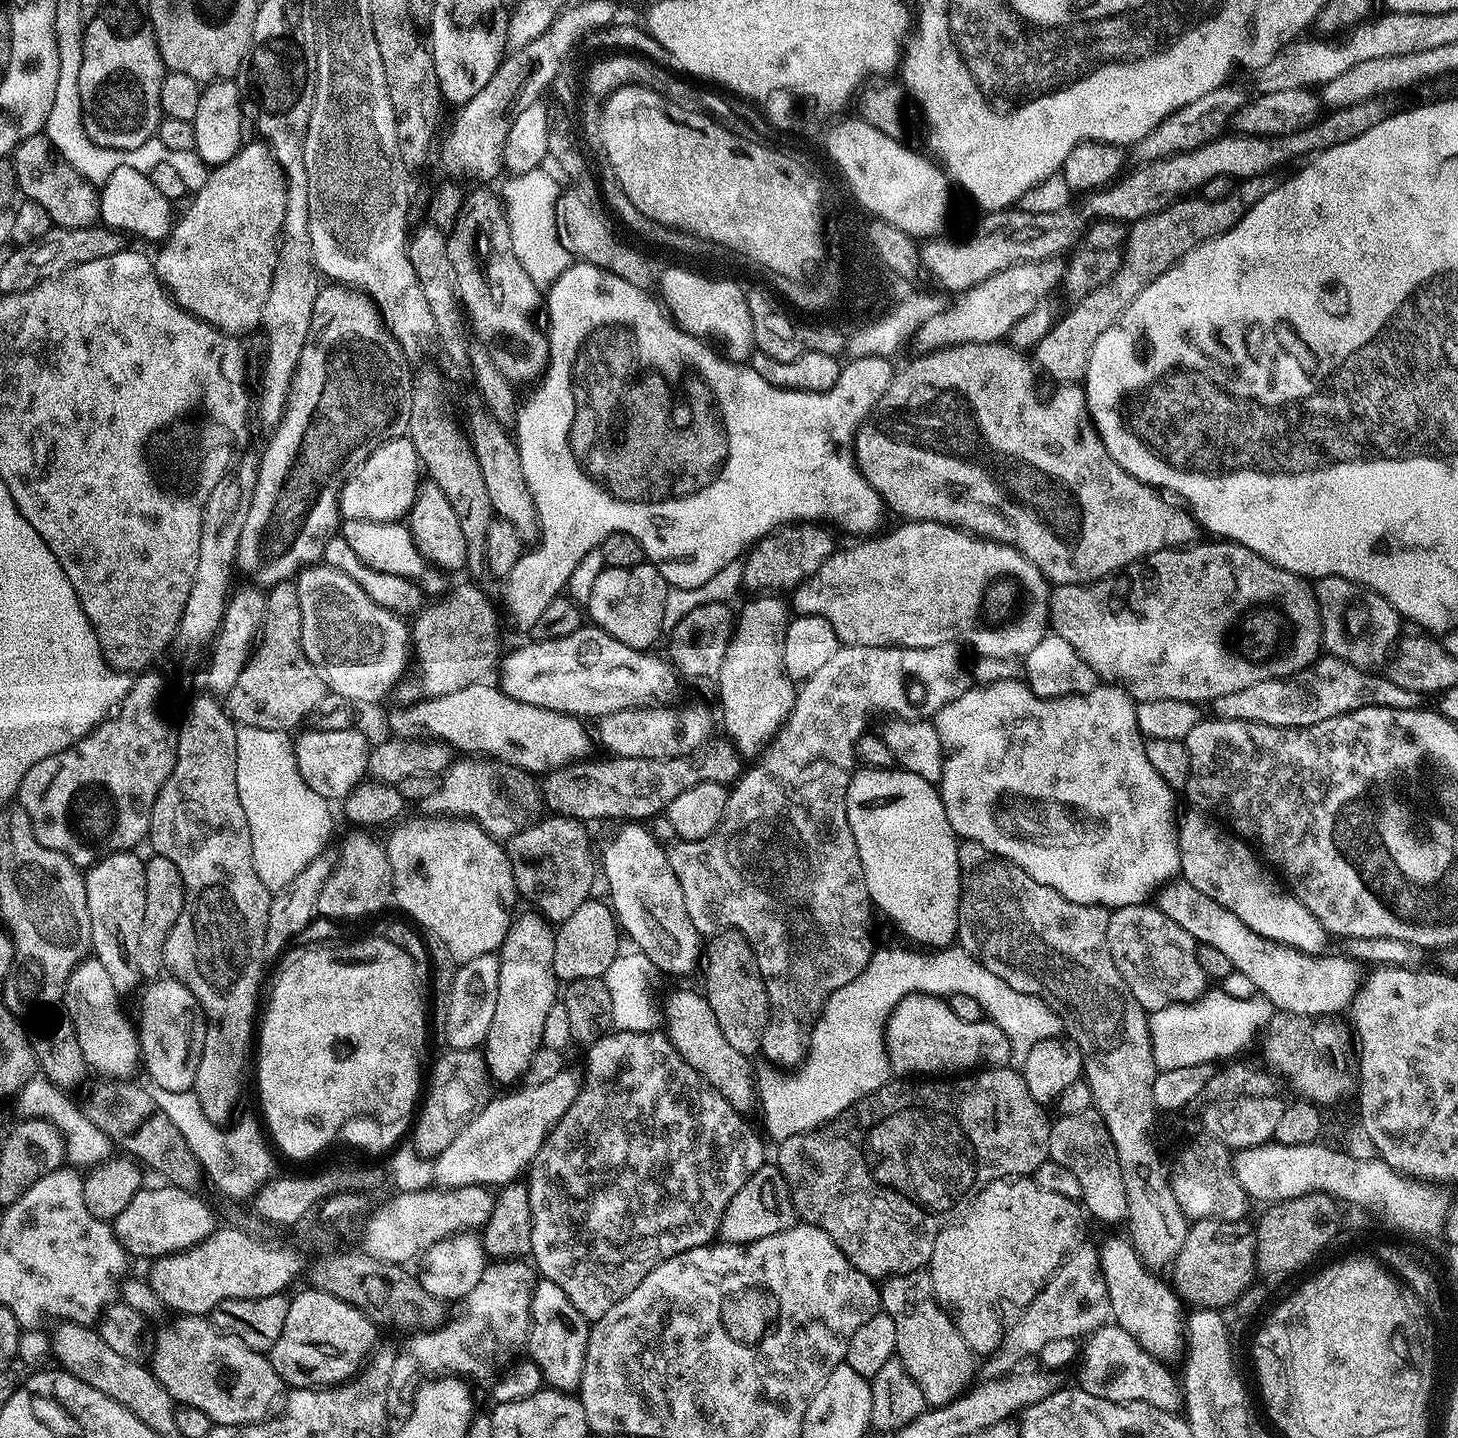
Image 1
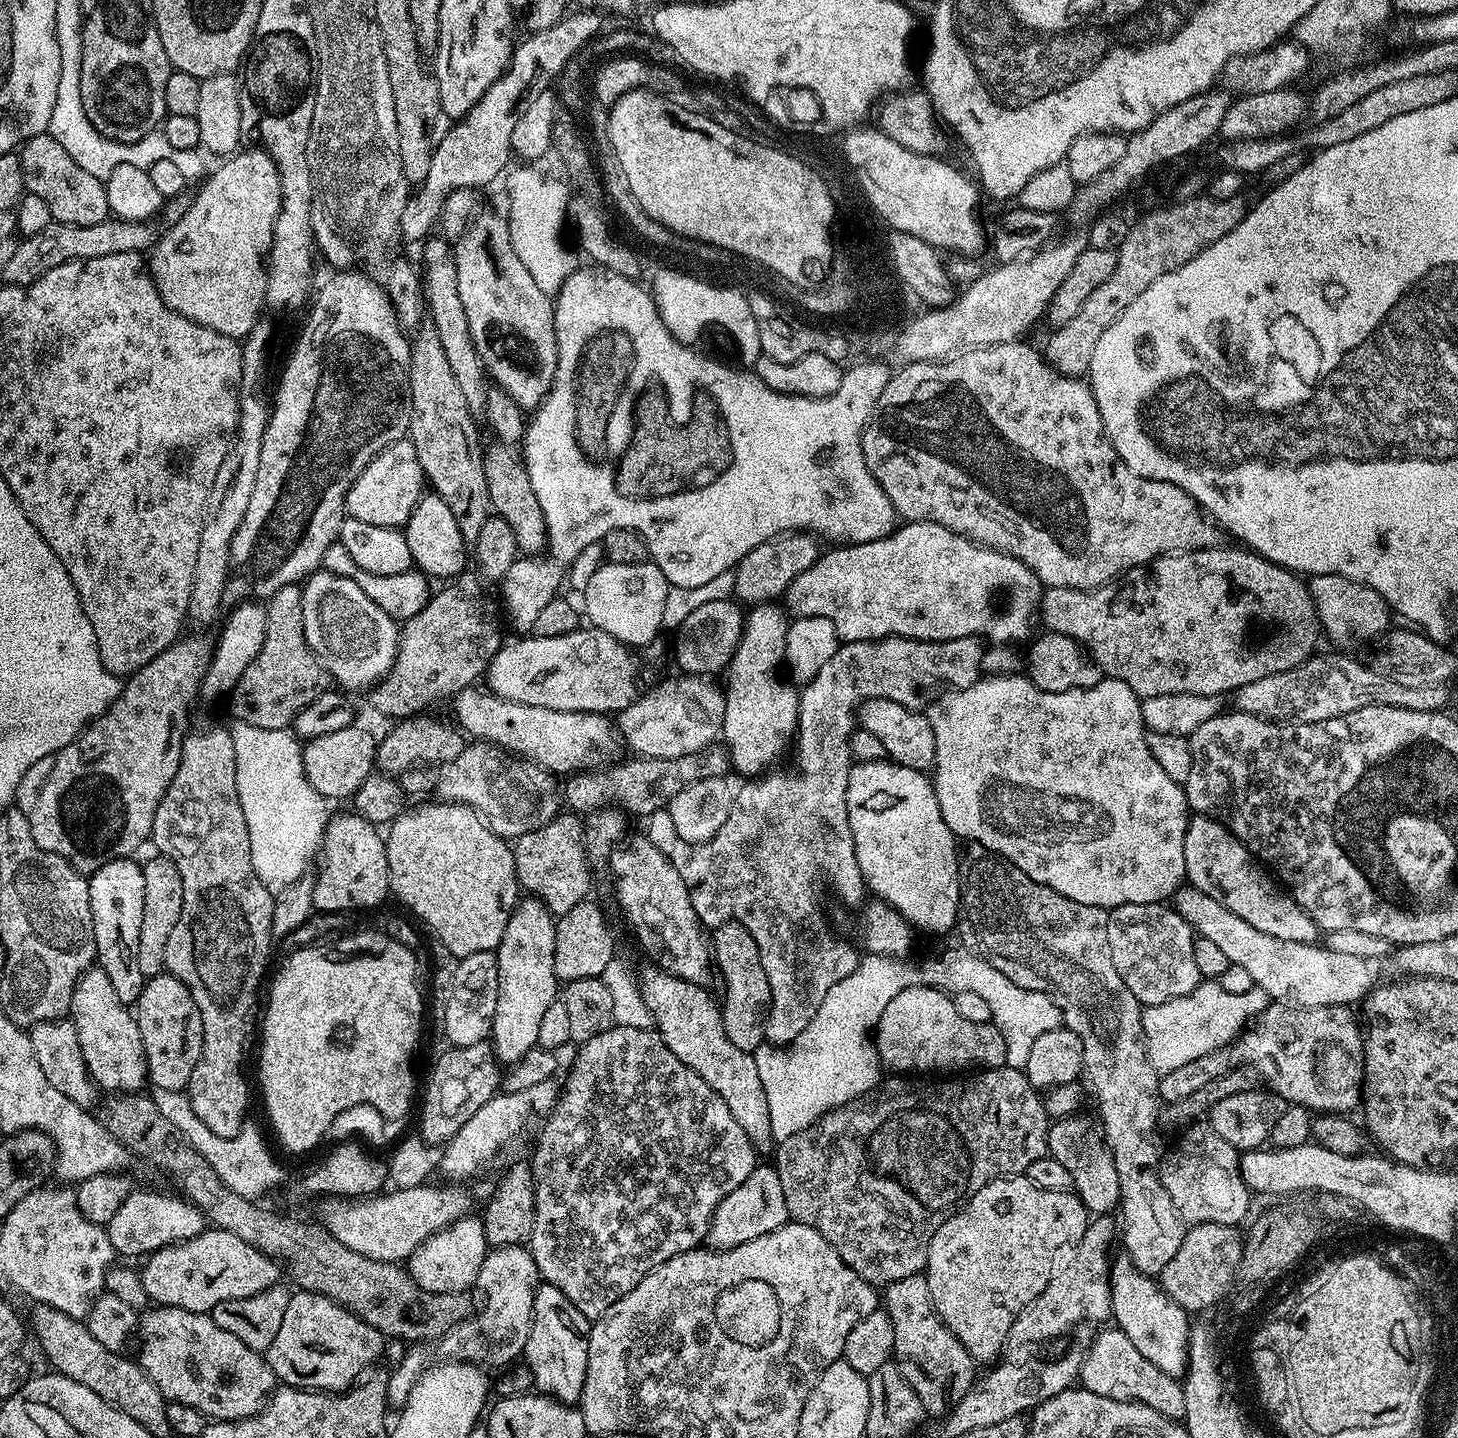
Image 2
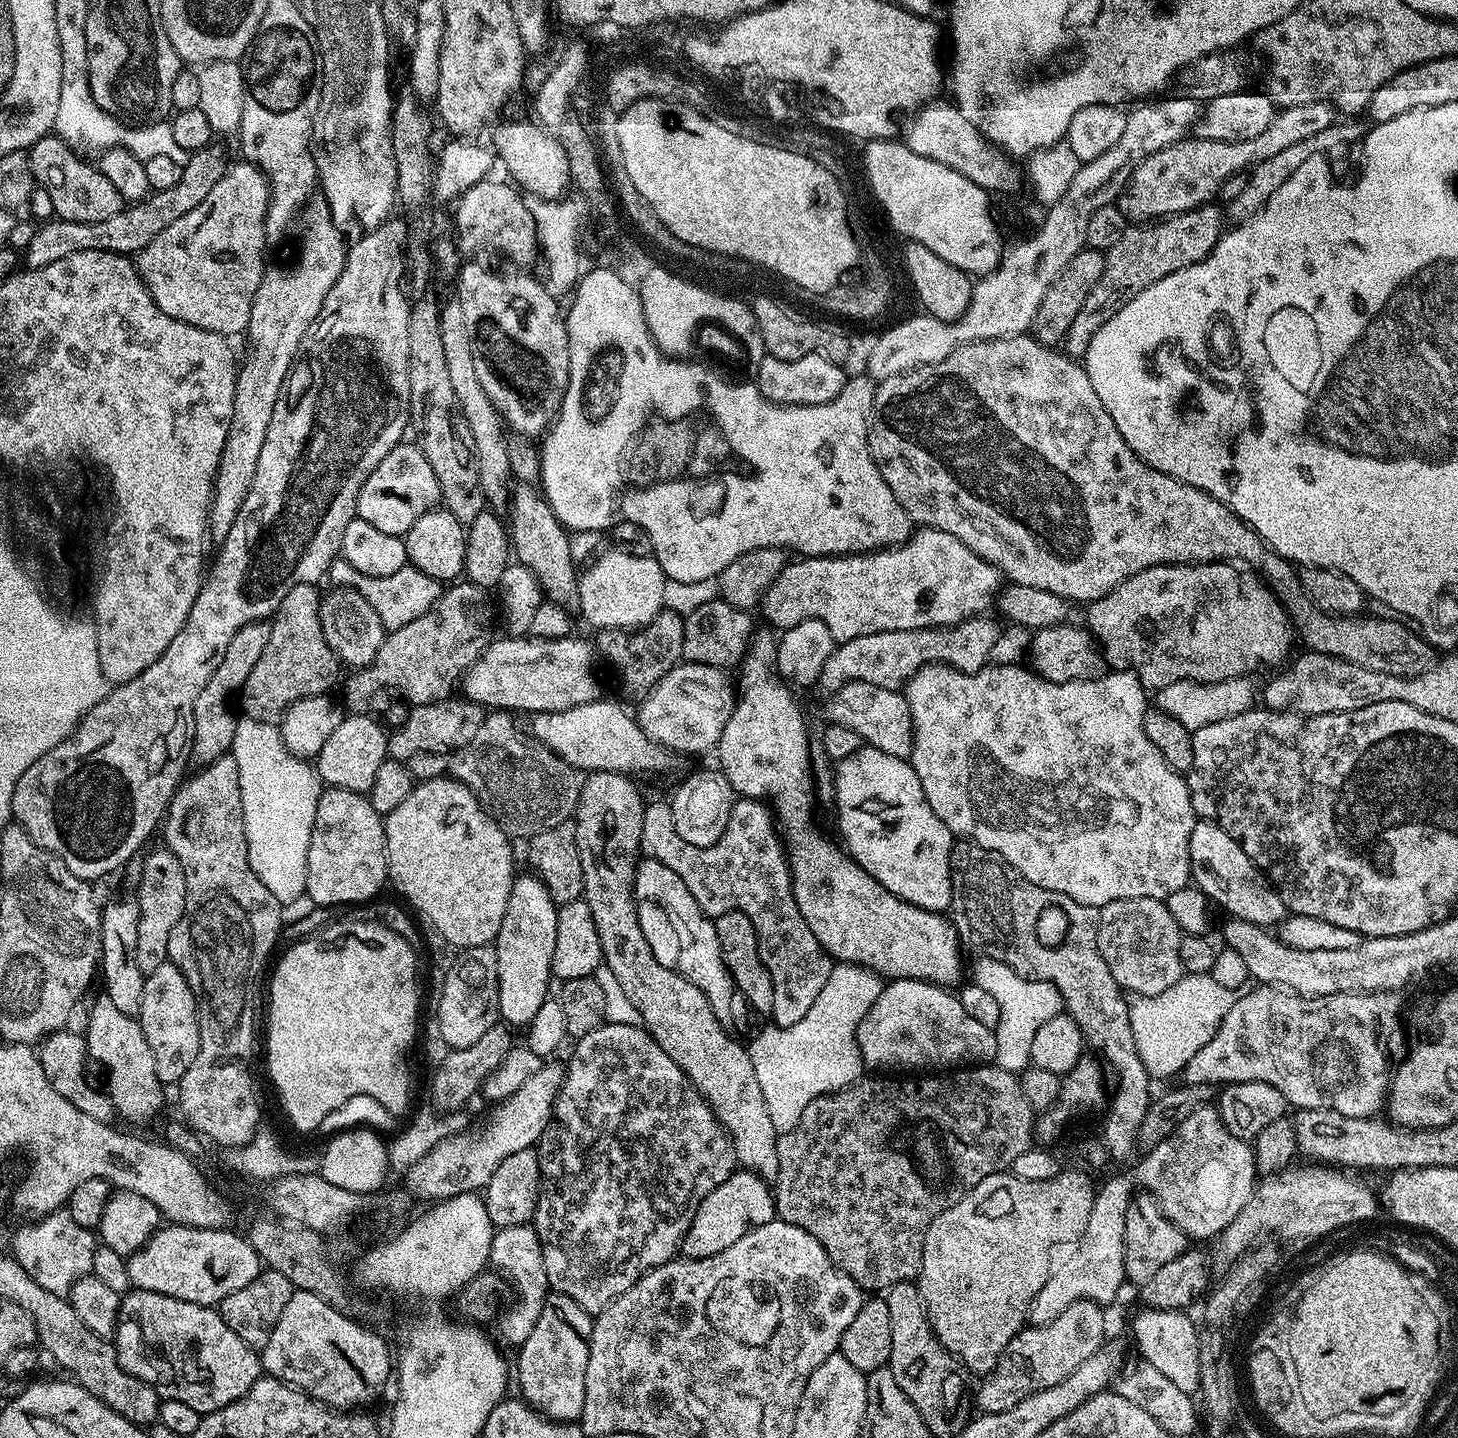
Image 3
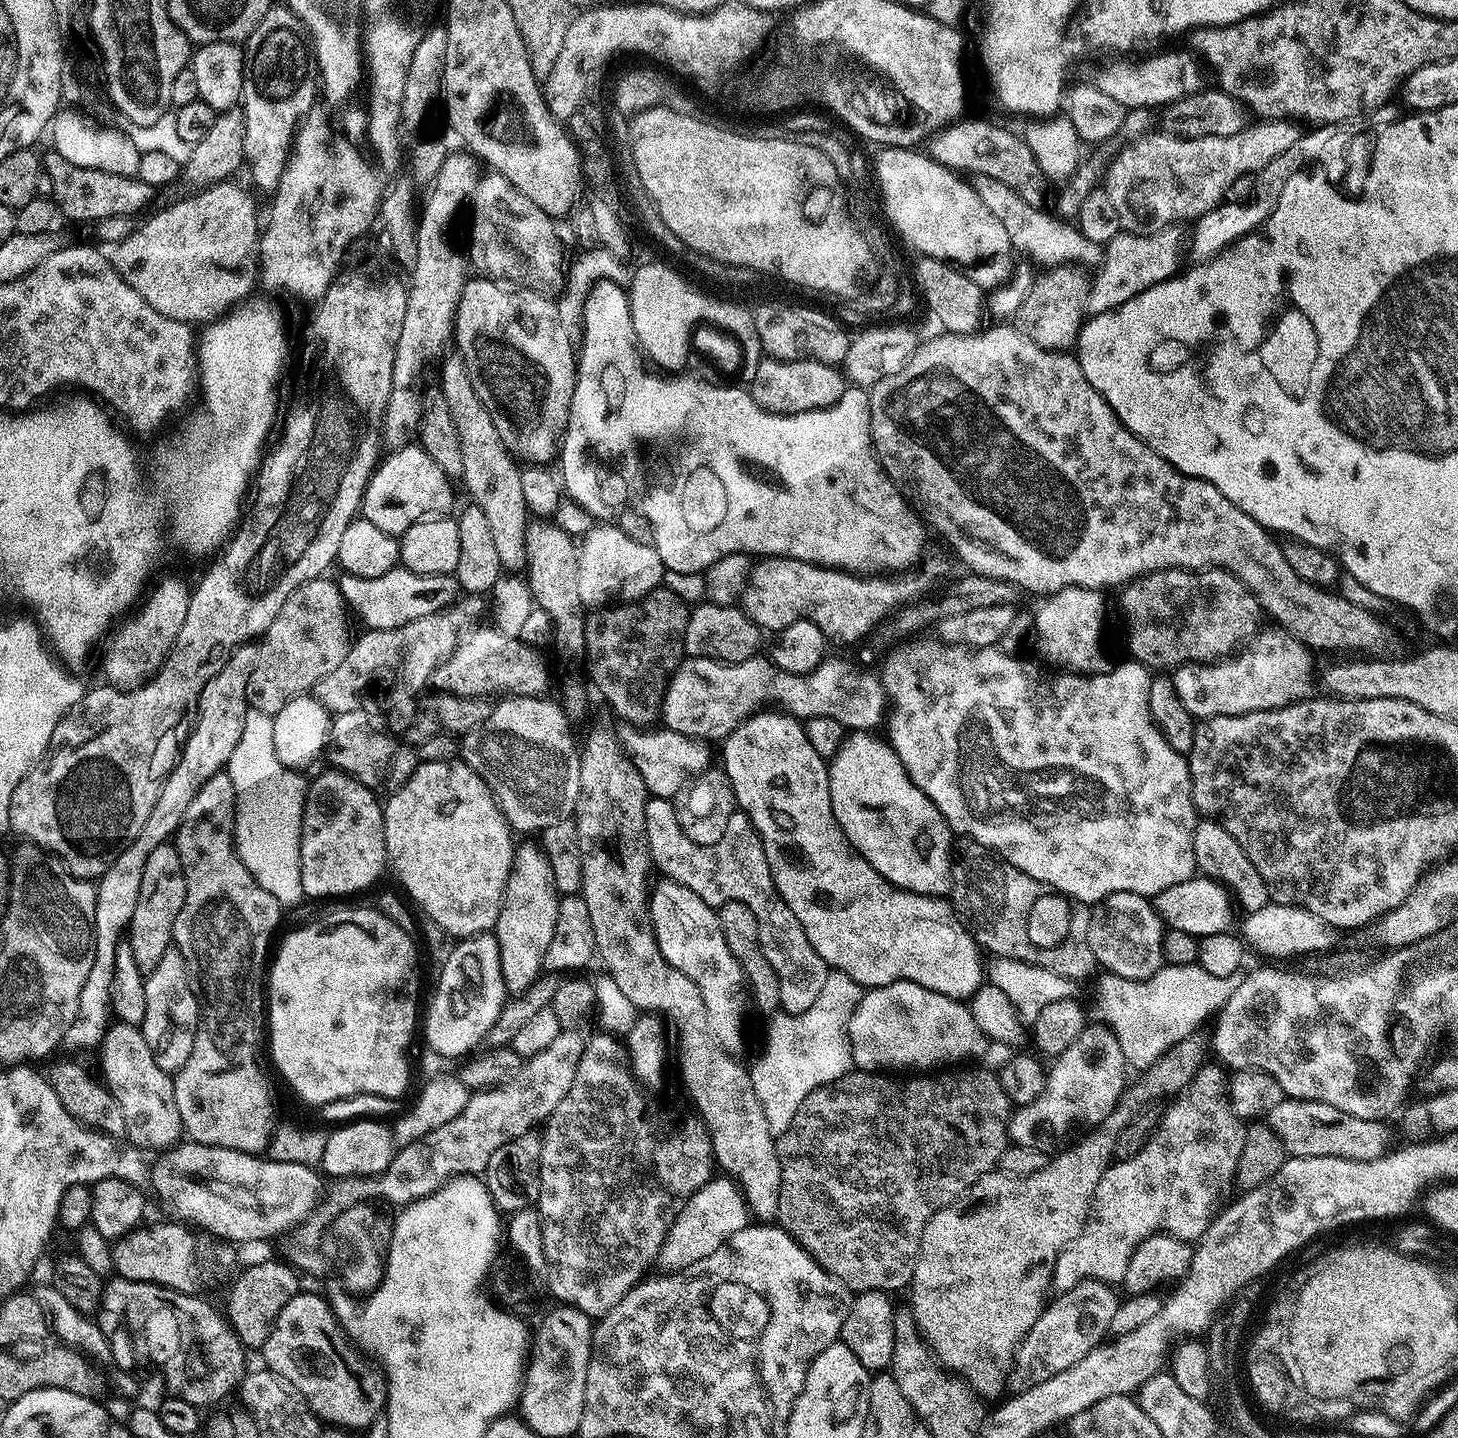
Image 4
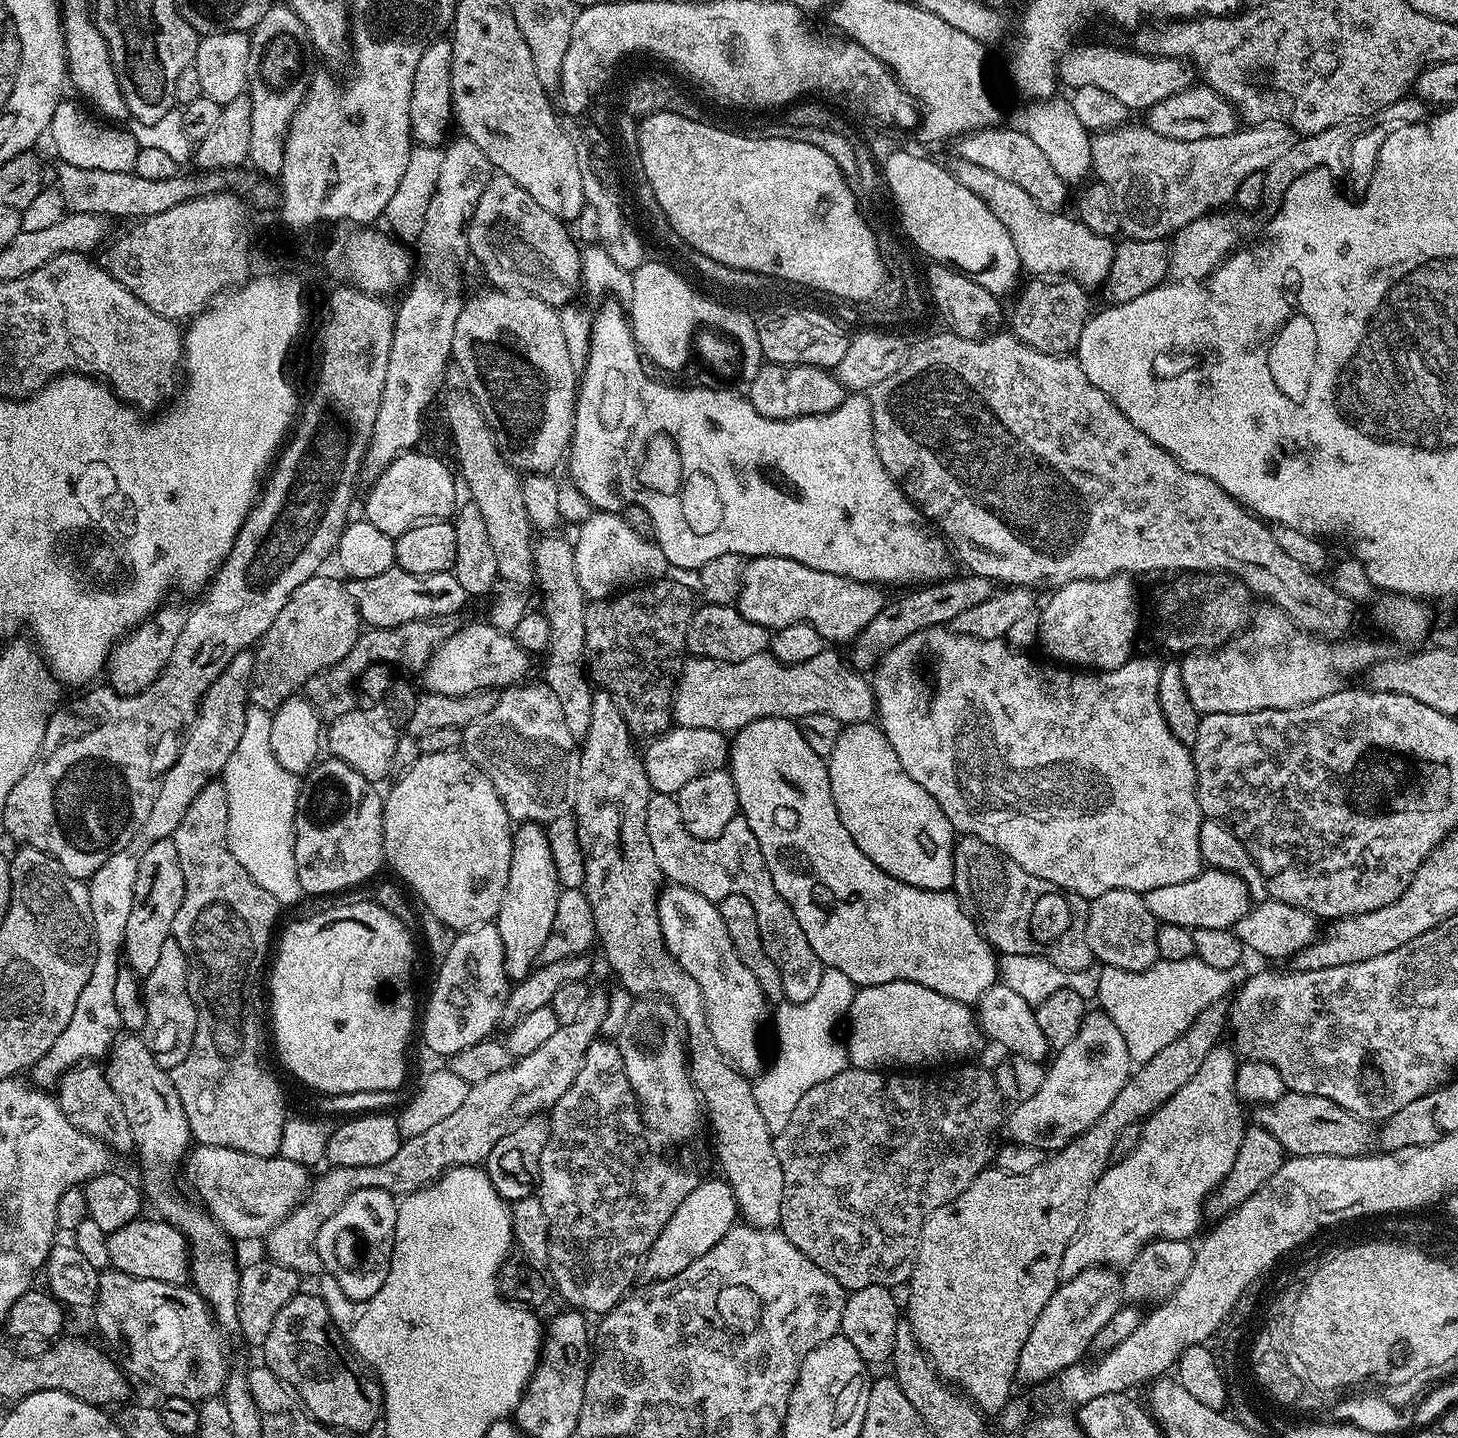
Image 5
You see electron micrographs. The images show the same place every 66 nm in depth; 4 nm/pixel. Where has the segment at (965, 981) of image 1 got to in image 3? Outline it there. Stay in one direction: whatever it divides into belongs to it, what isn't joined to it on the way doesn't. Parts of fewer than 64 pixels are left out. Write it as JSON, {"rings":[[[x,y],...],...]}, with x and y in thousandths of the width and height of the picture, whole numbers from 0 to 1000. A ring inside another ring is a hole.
{"rings":[[[670,664],[669,667],[669,668],[665,670],[666,684],[674,686],[676,691],[680,691],[682,697],[684,697],[686,703],[686,709],[682,716],[683,718],[682,742],[699,747],[708,739],[706,727],[709,725],[709,719],[712,719],[715,711],[726,707],[730,703],[730,695],[727,689],[720,683],[705,682],[698,678],[690,669],[684,669],[682,666],[674,664]]]}

